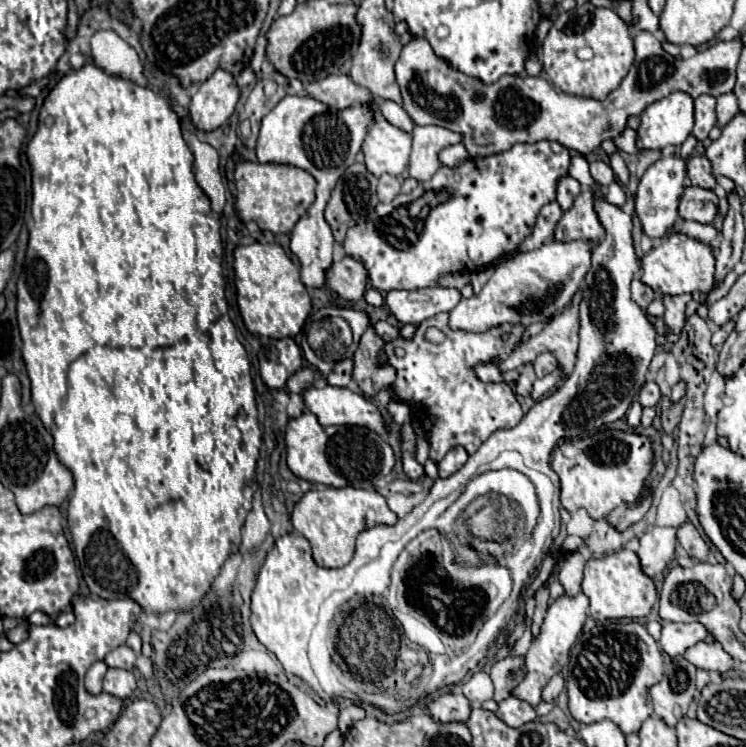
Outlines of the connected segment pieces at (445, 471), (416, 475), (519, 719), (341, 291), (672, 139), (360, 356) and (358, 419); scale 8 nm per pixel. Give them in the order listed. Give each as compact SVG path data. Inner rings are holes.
M461 446L453 448L451 452L447 452L447 456L437 464L439 478L449 478L451 474L455 474L467 462L467 458L469 458L469 454Z
M403 454L403 472L411 478L411 480L419 480L419 478L423 478L425 476L425 472L423 472L423 466L415 460L415 456L413 454Z
M509 696L503 702L499 702L499 710L495 714L497 714L497 718L501 718L511 728L519 728L519 726L533 722L537 718L535 710L527 702L519 700L515 696Z
M345 256L341 262L335 262L327 270L327 286L335 290L341 298L357 302L365 294L367 270L359 260Z
M673 92L647 106L641 114L639 148L663 150L667 144L683 144L693 128L693 98L687 92Z
M369 326L367 332L361 336L359 348L353 356L353 380L369 398L377 398L383 388L389 388L395 382L395 368L379 360L379 352L383 348L385 340L373 330L373 326Z
M331 384L321 388L309 388L303 392L305 406L319 418L321 426L353 424L365 426L377 434L389 434L389 426L379 408L363 394L349 388L335 388Z

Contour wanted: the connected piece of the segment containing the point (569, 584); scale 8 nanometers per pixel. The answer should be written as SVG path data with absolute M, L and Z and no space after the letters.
M571 552L563 560L563 568L557 572L557 580L565 588L565 596L577 596L581 594L581 582L583 582L583 568L585 568L585 558L581 552Z

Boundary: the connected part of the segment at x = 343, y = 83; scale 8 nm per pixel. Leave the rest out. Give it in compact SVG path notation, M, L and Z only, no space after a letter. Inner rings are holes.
M331 74L319 82L309 84L309 96L333 108L349 108L355 104L363 104L365 108L375 106L375 96L343 74Z

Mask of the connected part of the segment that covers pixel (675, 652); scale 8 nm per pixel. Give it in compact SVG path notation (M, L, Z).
M667 622L663 626L663 636L659 640L663 652L669 656L681 656L691 644L697 644L699 640L707 638L707 628L703 624L683 624L683 622Z

